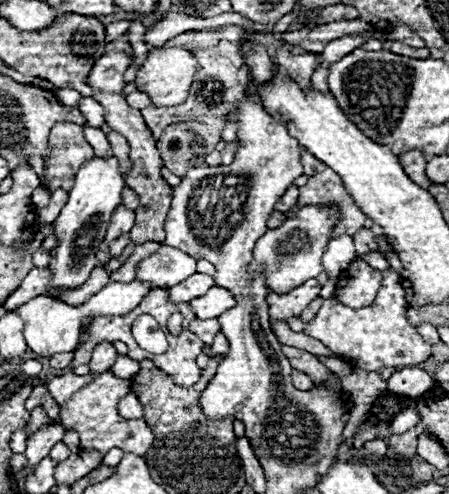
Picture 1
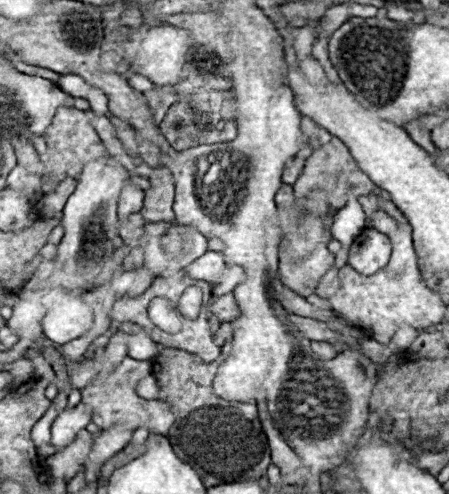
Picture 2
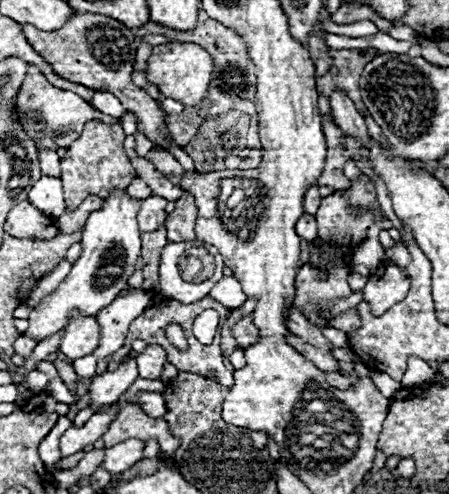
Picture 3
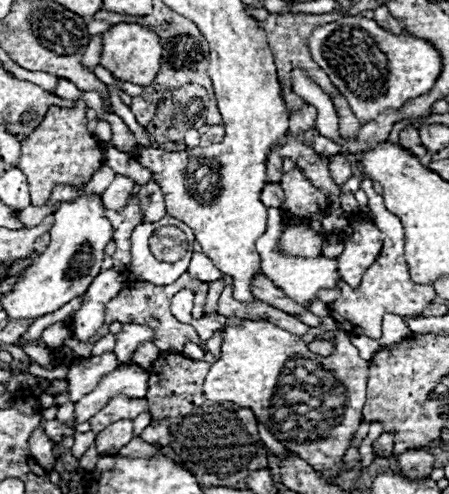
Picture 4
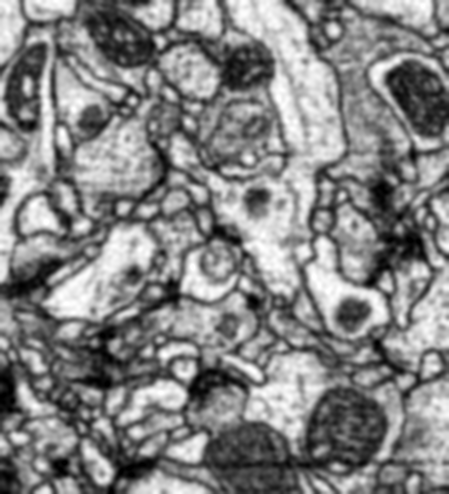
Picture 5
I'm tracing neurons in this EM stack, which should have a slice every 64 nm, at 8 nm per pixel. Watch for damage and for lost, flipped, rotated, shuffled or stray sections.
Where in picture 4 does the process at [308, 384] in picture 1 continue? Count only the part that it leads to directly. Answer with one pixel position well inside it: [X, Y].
[324, 348]

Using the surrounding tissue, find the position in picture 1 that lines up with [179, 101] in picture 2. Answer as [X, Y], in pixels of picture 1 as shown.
[177, 122]

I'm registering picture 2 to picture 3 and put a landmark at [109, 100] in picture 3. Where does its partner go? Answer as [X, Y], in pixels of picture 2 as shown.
[80, 83]

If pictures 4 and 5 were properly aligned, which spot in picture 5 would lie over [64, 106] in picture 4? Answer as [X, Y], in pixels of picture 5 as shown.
[125, 117]

